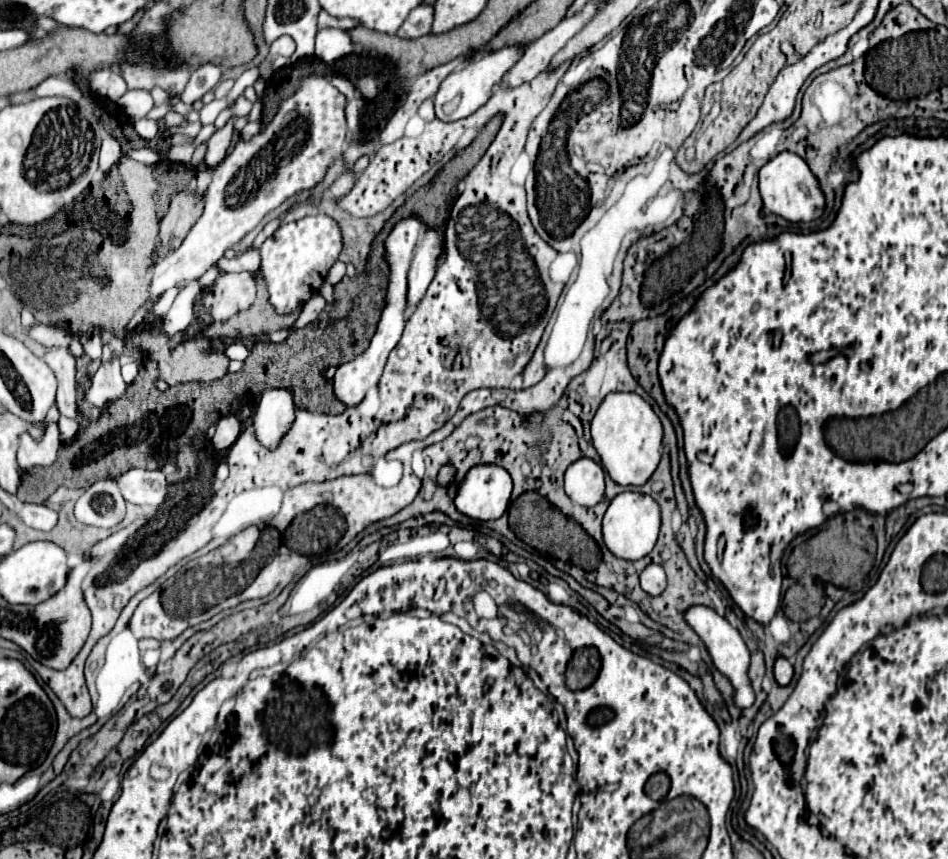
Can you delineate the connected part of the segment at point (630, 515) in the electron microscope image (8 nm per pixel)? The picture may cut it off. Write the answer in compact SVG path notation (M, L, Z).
M623 491L611 501L611 505L603 517L603 539L605 539L607 549L615 557L621 557L627 561L637 561L655 547L657 535L659 535L659 525L661 525L659 505L653 497L637 493L637 491Z

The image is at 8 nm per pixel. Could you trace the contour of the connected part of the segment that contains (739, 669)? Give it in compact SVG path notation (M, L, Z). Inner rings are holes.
M691 607L691 611L687 611L687 623L691 625L691 629L703 639L711 659L713 659L713 665L731 681L733 685L733 701L737 707L745 709L745 707L751 707L755 697L753 697L753 687L751 687L751 681L749 681L749 649L743 641L743 637L739 635L739 631L735 627L729 625L727 619L719 617L713 609L709 607Z

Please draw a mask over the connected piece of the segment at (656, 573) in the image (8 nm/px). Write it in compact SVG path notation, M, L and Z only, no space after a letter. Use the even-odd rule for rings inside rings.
M651 563L651 565L647 565L645 569L643 569L643 573L641 573L641 589L645 591L645 593L649 593L649 595L661 595L663 591L665 591L665 571L663 571L663 567L661 565L655 565L655 563Z

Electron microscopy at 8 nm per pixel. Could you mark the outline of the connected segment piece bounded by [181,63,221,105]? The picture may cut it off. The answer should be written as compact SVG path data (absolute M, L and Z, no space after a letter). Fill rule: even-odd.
M205 63L199 69L193 71L185 91L181 93L181 101L187 105L193 105L197 99L201 99L203 93L211 91L221 79L221 67L215 63Z

